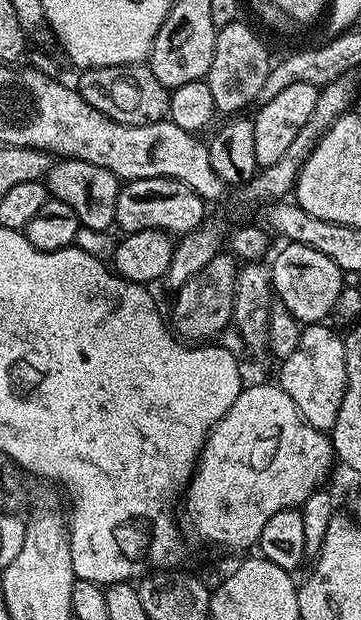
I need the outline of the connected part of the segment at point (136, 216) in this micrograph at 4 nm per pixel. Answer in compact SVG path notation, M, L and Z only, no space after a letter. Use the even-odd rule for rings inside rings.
M138 178L121 183L115 227L121 228L121 233L124 234L151 228L169 234L183 234L192 232L199 224L205 223L204 208L204 199L190 190L186 182L178 182L174 178Z

